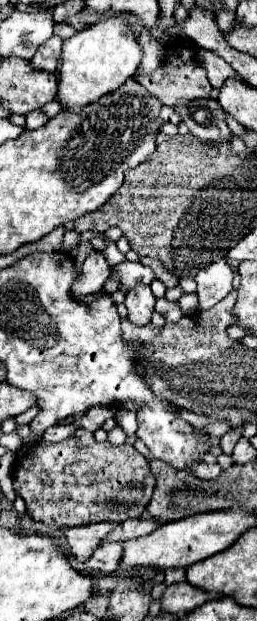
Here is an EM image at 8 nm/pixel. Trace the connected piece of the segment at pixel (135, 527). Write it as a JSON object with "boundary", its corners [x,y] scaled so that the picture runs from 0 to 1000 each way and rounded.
{"boundary":[[[545,834],[545,837],[490,837],[482,844],[459,844],[412,866],[405,866],[405,873],[451,873],[451,870],[467,870],[467,873],[482,873],[482,870],[514,870],[514,866],[545,866],[545,863],[560,863],[560,860],[584,860],[584,857],[599,857],[615,850],[615,841],[607,837],[560,837],[560,834]]]}

